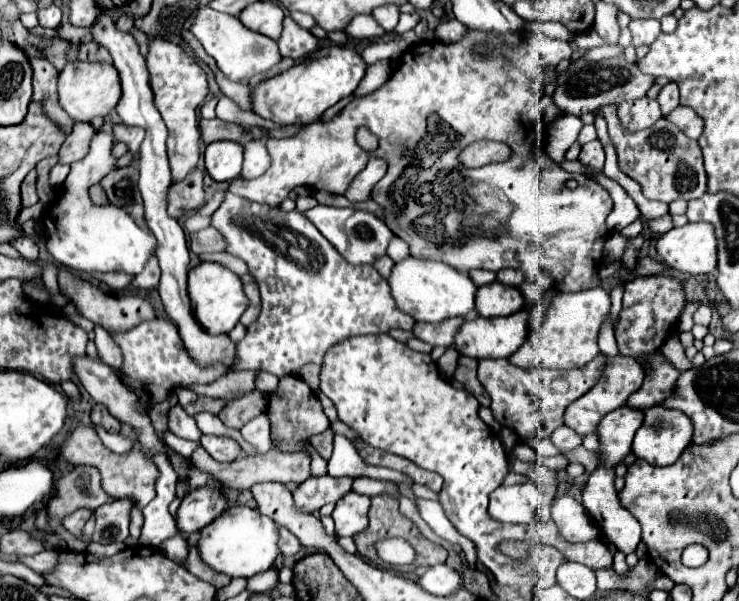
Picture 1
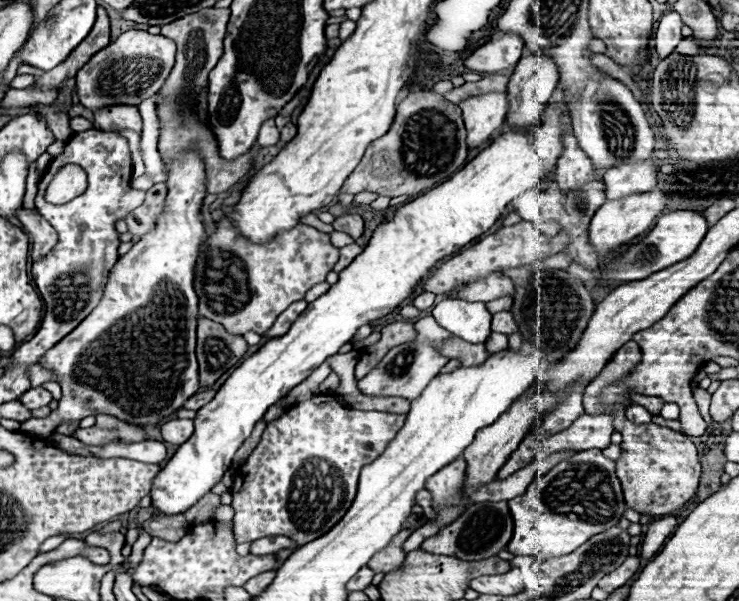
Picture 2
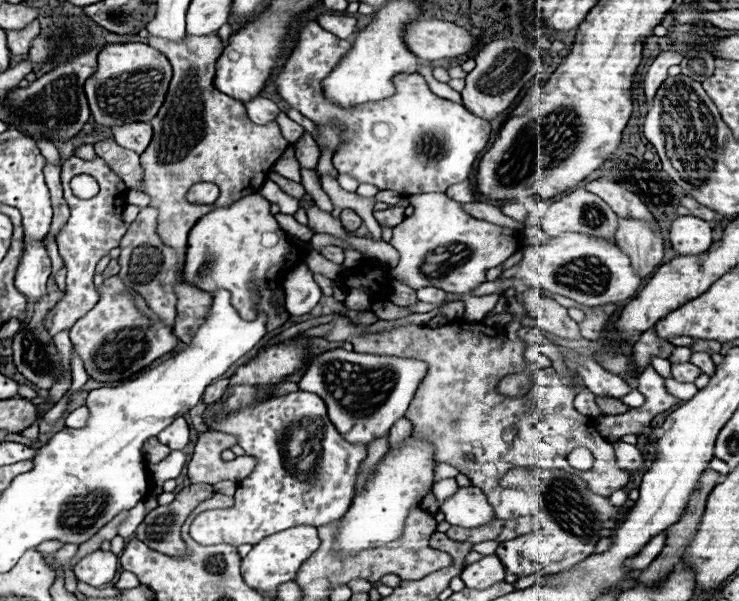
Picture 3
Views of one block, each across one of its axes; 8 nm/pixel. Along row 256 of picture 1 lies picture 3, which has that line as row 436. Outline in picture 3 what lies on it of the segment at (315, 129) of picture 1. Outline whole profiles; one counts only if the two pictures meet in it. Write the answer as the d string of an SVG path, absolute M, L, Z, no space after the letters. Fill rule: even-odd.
M336 318L332 322L336 324L336 328L330 332L330 336L340 342L350 342L354 346L354 352L378 354L378 356L408 356L408 358L424 360L428 364L428 374L420 382L420 388L416 390L416 396L406 412L408 420L414 424L414 436L426 438L436 446L436 454L434 454L436 462L448 462L448 464L456 466L462 474L466 474L472 480L472 484L478 486L488 496L488 502L494 508L496 518L508 520L508 518L528 516L528 514L534 514L538 508L536 502L530 502L530 498L526 494L500 486L498 480L508 470L512 470L516 466L536 466L536 468L544 468L544 470L560 468L560 470L572 472L576 476L582 476L582 480L588 482L592 492L602 492L604 496L610 496L614 490L628 484L628 472L624 472L616 464L616 454L614 454L612 444L606 442L598 434L598 430L592 430L590 418L586 418L574 410L572 402L574 402L576 392L572 386L564 386L560 382L554 368L540 370L540 380L534 380L532 390L522 398L508 398L496 390L498 382L504 376L528 370L524 364L524 358L522 358L524 344L516 344L516 342L508 340L500 330L496 330L492 326L484 326L482 322L476 322L476 324L452 322L442 328L406 324L406 326L398 326L398 328L390 328L390 330L380 330L374 334L364 334L368 330L368 326L348 326L348 318ZM530 400L534 400L536 408L538 408L536 414L532 414L532 416L528 414ZM574 448L588 448L594 454L594 472L582 472L582 470L576 470L568 464L568 454Z

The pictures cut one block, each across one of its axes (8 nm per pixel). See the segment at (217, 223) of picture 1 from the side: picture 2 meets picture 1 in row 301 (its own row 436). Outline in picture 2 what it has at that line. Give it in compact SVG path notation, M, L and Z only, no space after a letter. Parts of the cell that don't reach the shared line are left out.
M316 396L312 400L306 400L306 402L300 402L296 404L294 408L288 408L280 418L268 422L264 434L262 434L262 440L260 444L254 448L254 452L248 456L246 464L240 468L238 472L238 478L234 478L234 484L230 488L232 492L232 508L236 510L236 516L234 516L234 536L236 536L236 542L254 542L258 538L264 538L264 536L288 536L292 538L296 544L306 544L310 540L316 540L320 538L324 532L328 532L332 528L332 524L340 522L340 518L346 514L346 510L350 508L354 496L356 496L356 488L358 488L358 476L360 476L360 470L362 466L370 464L372 460L376 460L376 456L380 456L380 452L384 452L386 444L396 436L396 432L402 428L406 416L404 414L388 414L388 412L376 412L376 410L352 410L348 406L342 406L334 396Z

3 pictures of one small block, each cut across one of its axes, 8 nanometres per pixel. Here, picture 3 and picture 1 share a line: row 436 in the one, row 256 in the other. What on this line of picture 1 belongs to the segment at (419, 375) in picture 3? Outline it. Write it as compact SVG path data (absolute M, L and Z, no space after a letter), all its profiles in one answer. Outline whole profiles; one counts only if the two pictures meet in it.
M316 206L304 212L304 216L336 246L336 250L352 264L372 264L376 258L386 254L386 248L392 240L392 230L374 214L356 210L356 208L334 208L334 206Z

